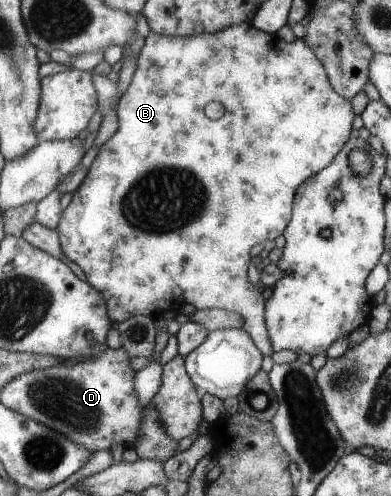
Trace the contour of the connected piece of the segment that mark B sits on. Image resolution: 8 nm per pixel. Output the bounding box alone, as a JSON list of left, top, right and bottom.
[56,20,353,356]

